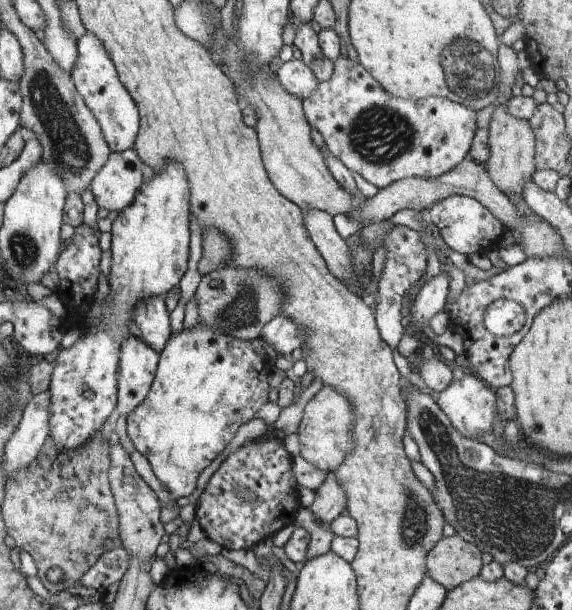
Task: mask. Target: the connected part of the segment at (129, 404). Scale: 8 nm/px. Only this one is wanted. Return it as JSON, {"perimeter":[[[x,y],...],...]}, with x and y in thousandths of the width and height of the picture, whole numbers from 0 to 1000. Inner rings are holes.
{"perimeter":[[[234,549],[215,557],[208,574],[208,669],[205,680],[238,672],[262,643],[281,580]]]}

